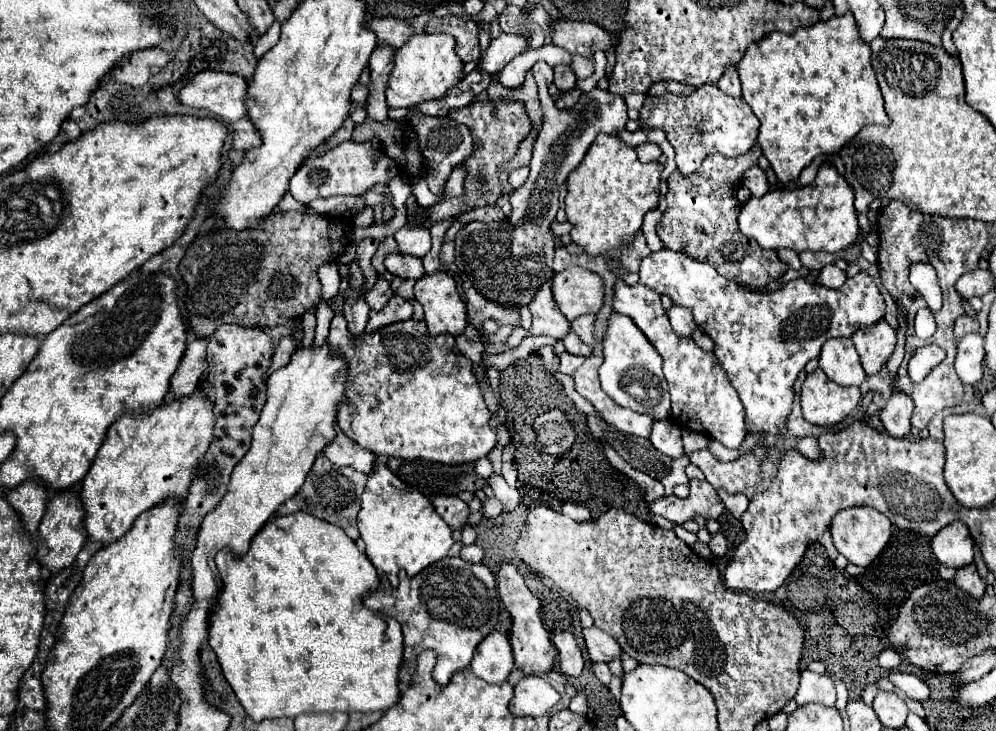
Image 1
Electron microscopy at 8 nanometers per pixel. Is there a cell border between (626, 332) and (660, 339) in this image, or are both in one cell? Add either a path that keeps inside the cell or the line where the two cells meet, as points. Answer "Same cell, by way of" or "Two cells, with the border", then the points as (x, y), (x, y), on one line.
Two cells, with the border (613, 311), (630, 316), (636, 323), (636, 326), (644, 333), (644, 336), (648, 338), (649, 343), (652, 344), (663, 360), (662, 368), (666, 379)

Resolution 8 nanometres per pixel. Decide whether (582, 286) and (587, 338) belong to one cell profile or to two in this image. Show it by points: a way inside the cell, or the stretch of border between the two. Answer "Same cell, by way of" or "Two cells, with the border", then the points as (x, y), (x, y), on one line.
Two cells, with the border (570, 321), (575, 320), (576, 318), (583, 316), (584, 314), (592, 313), (596, 315)

